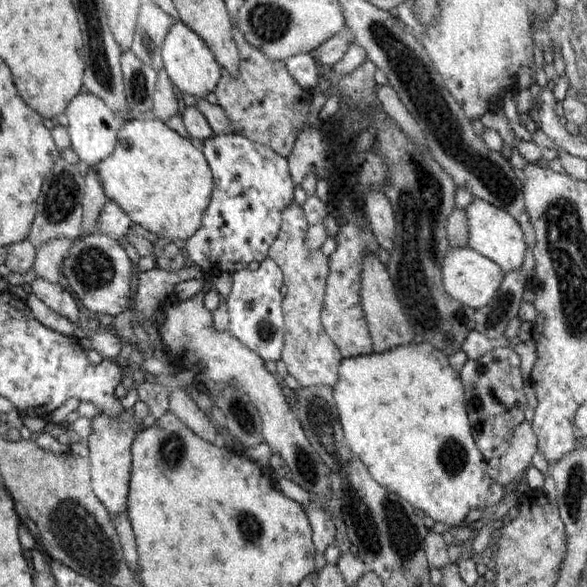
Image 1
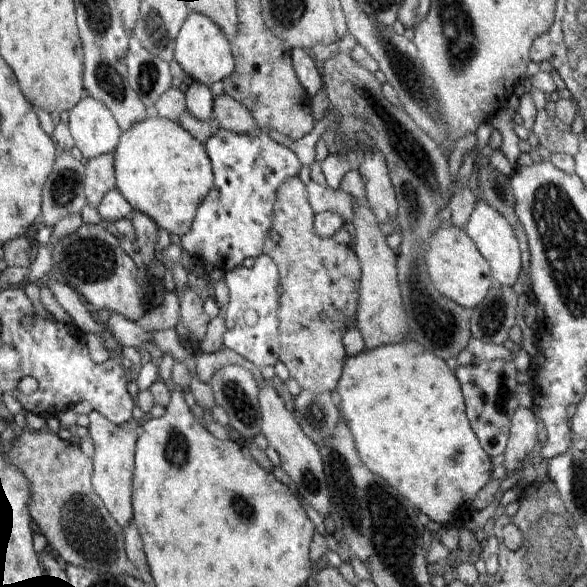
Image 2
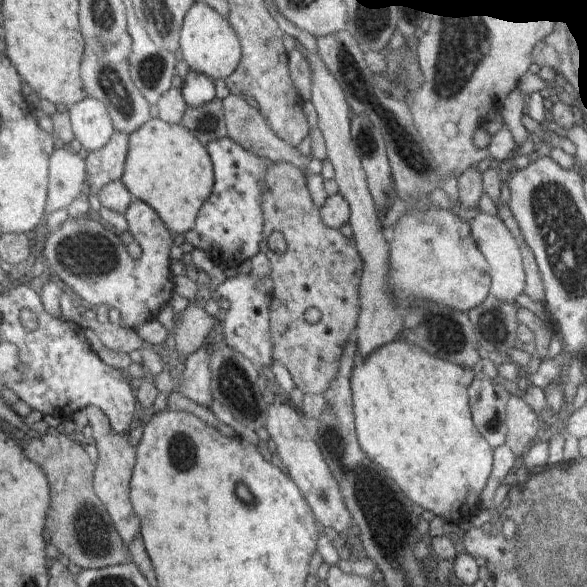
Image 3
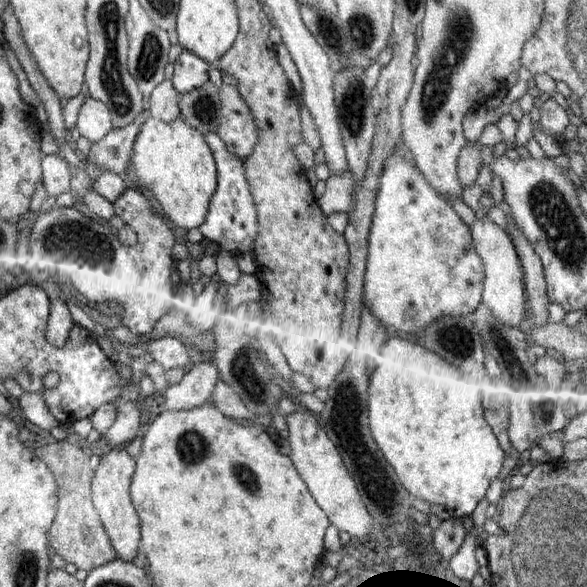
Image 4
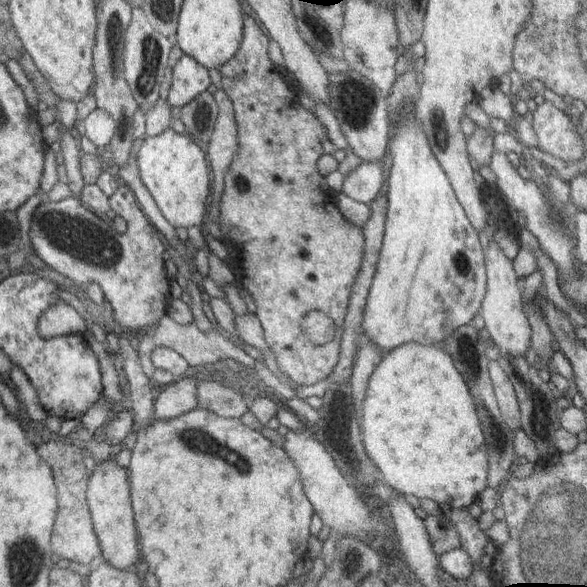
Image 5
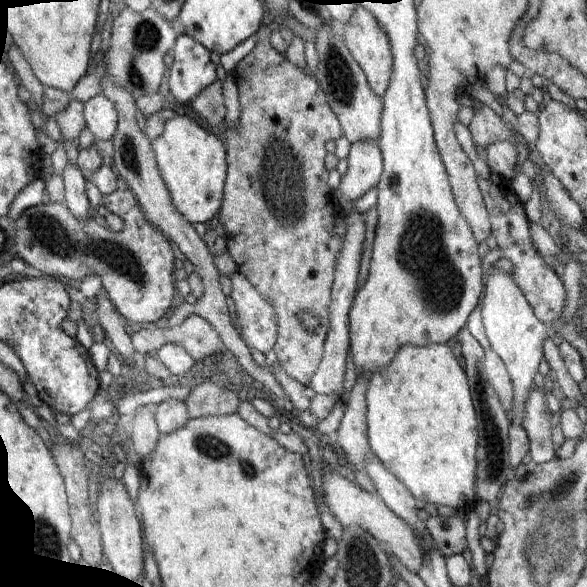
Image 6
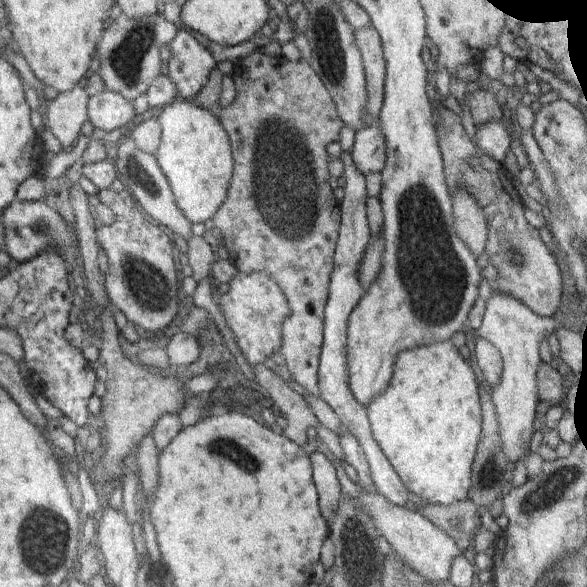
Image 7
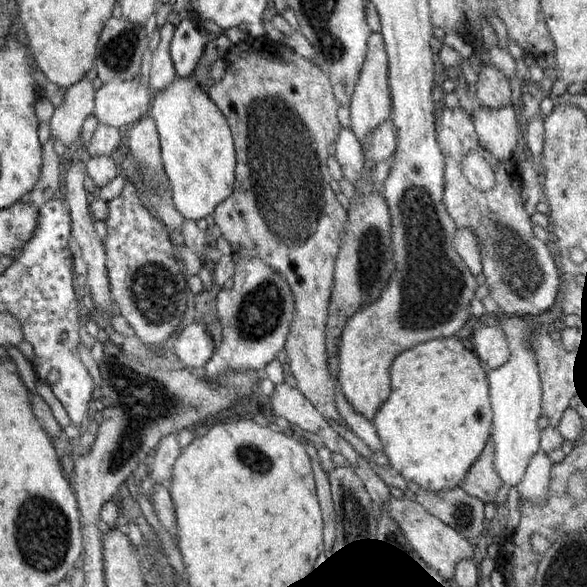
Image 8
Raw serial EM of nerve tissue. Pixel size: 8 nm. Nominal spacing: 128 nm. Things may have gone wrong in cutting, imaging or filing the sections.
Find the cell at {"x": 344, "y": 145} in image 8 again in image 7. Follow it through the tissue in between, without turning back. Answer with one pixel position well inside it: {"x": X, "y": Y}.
{"x": 345, "y": 290}

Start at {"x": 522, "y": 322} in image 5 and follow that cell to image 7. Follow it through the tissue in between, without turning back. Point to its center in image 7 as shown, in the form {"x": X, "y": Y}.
{"x": 516, "y": 332}

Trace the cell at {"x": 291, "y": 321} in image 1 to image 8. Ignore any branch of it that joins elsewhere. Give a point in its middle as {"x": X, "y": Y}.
{"x": 279, "y": 109}

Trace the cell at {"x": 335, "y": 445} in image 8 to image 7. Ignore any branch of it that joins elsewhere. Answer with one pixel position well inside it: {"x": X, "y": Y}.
{"x": 300, "y": 417}

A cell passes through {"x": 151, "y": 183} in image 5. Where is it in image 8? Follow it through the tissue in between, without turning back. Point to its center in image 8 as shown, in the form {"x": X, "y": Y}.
{"x": 198, "y": 149}

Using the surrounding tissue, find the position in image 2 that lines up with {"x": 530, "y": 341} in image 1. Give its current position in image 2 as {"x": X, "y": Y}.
{"x": 525, "y": 342}

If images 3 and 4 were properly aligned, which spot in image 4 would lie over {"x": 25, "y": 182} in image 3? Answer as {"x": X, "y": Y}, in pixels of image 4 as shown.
{"x": 19, "y": 178}

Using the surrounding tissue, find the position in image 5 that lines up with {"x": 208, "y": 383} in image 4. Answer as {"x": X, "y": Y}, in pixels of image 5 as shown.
{"x": 197, "y": 387}

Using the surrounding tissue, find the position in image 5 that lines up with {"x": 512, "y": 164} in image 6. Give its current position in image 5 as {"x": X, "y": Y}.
{"x": 507, "y": 166}

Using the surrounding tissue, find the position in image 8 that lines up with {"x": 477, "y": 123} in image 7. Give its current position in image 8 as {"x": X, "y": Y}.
{"x": 486, "y": 128}

